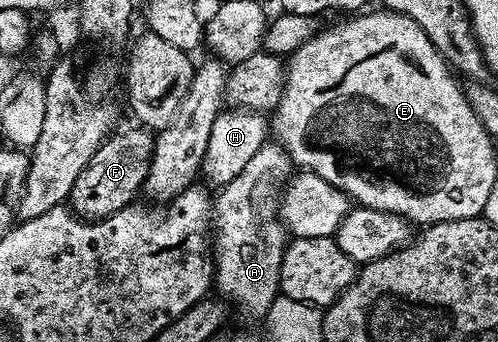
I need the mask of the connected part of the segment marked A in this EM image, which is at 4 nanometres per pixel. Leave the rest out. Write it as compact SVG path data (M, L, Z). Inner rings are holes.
M268 142L261 146L261 150L257 150L257 154L253 154L253 159L247 163L245 170L241 170L241 174L237 174L237 178L233 178L233 182L218 189L219 197L216 195L213 200L213 284L217 292L219 288L218 295L224 301L232 305L235 303L251 316L266 317L276 296L280 295L281 258L289 243L289 233L277 215L277 193L292 172L293 165L287 157L287 151L278 143Z

